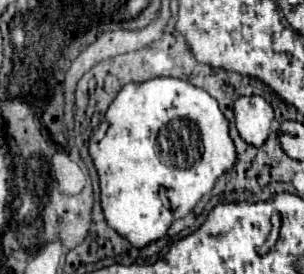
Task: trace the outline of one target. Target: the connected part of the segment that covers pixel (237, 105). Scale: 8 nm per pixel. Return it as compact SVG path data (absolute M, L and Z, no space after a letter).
M242 96L234 102L234 118L240 138L252 146L262 146L274 112L262 96Z

